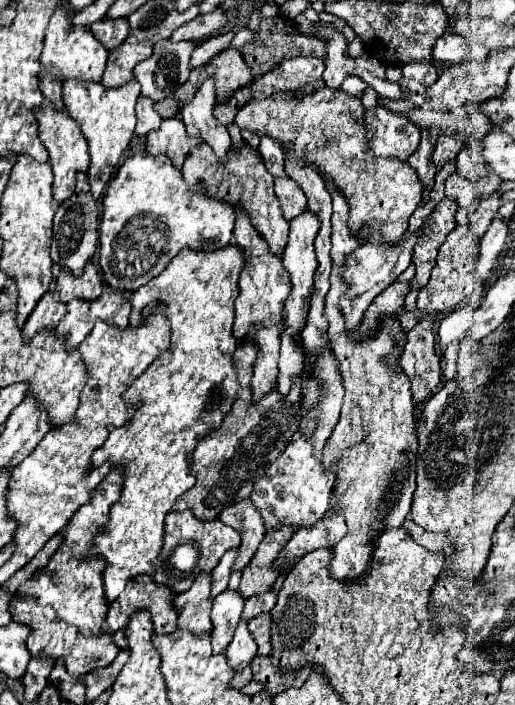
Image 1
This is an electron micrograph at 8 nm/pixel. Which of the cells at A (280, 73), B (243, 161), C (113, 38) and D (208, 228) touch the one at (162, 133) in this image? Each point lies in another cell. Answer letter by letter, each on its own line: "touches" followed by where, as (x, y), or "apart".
A: apart
B: touches (188, 155)
C: apart
D: touches (166, 156)

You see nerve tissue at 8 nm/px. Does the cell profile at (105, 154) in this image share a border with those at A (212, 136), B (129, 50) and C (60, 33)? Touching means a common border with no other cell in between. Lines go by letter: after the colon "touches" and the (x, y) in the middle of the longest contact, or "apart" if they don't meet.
A: apart
B: touches (115, 87)
C: touches (82, 79)

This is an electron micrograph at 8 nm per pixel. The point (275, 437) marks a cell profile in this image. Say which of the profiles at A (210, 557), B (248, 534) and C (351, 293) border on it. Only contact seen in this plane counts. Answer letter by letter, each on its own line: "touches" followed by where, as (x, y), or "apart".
A: touches (194, 515)
B: touches (232, 505)
C: apart

